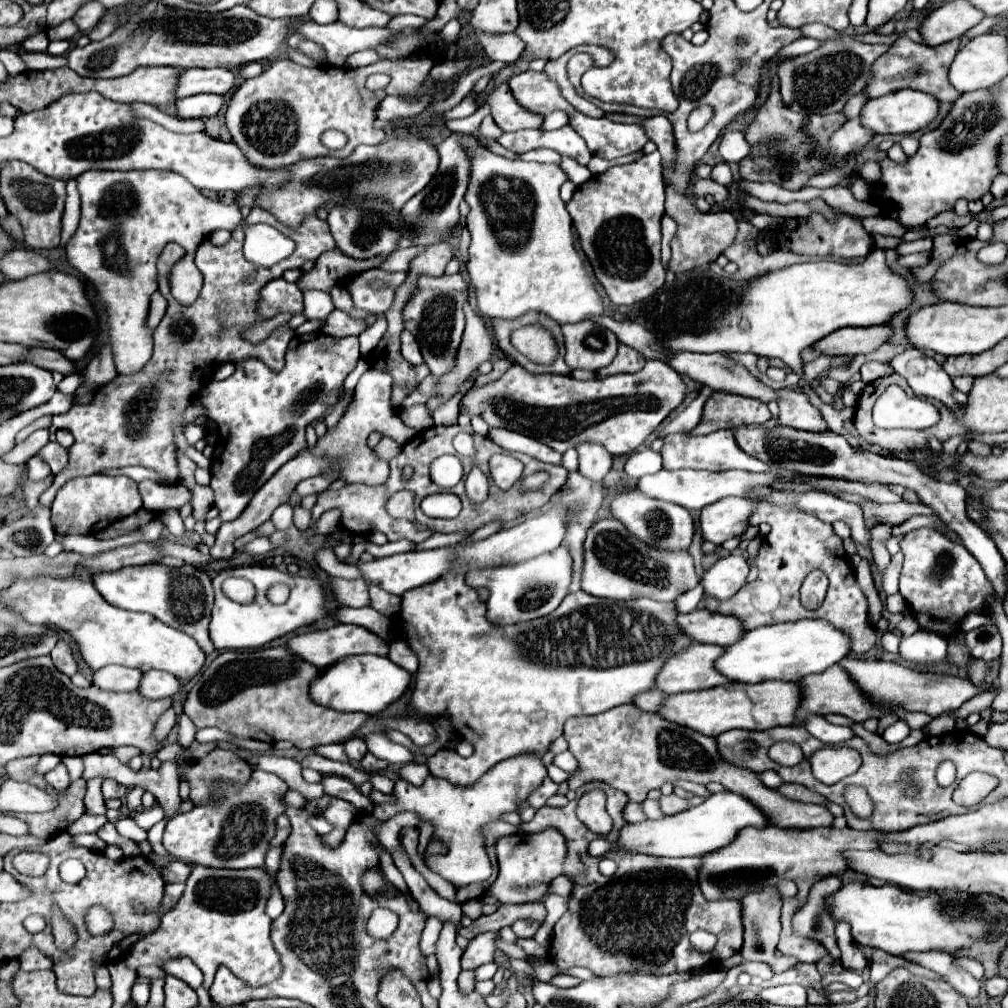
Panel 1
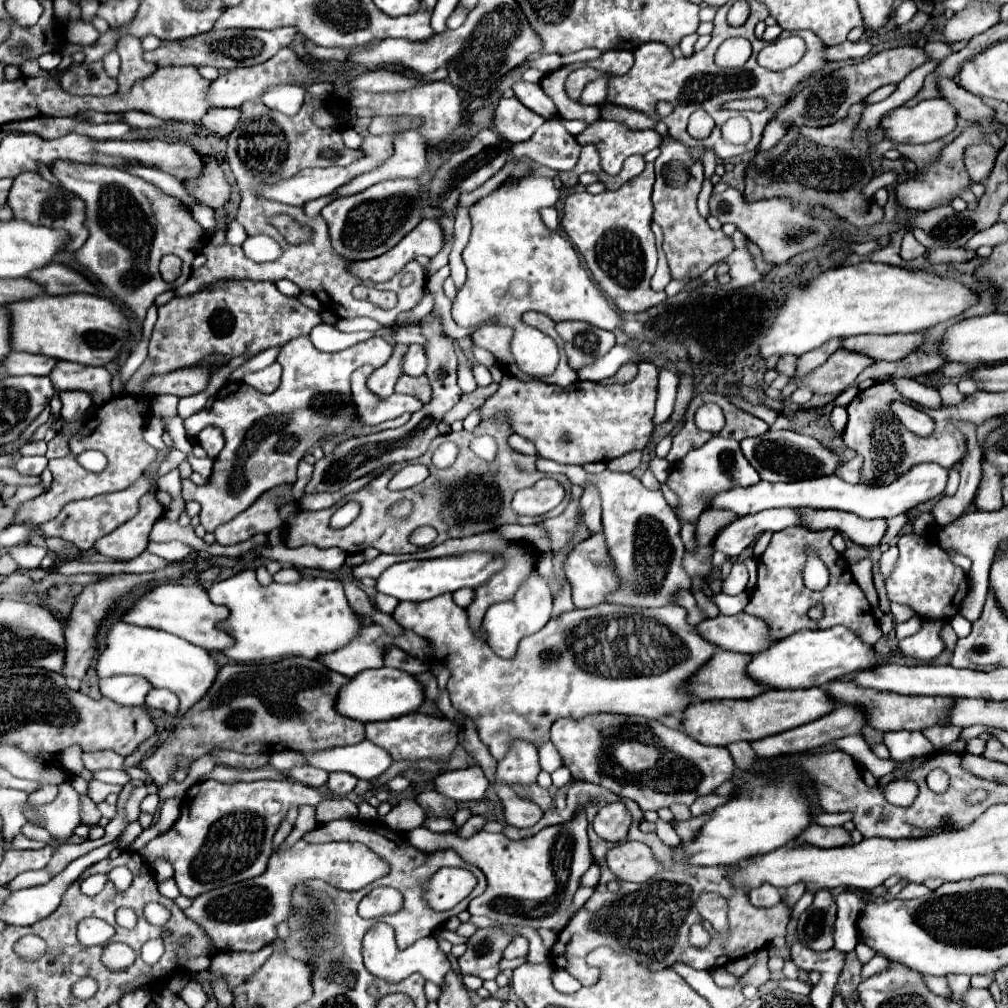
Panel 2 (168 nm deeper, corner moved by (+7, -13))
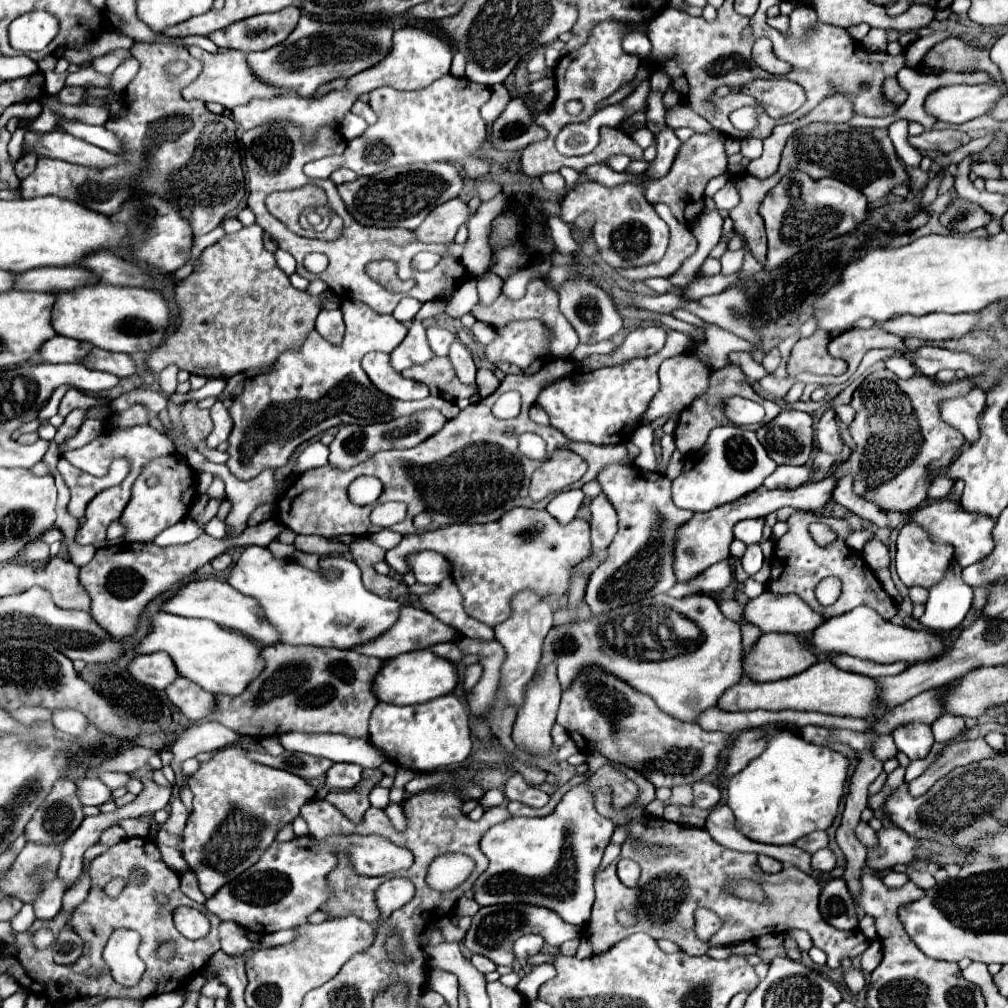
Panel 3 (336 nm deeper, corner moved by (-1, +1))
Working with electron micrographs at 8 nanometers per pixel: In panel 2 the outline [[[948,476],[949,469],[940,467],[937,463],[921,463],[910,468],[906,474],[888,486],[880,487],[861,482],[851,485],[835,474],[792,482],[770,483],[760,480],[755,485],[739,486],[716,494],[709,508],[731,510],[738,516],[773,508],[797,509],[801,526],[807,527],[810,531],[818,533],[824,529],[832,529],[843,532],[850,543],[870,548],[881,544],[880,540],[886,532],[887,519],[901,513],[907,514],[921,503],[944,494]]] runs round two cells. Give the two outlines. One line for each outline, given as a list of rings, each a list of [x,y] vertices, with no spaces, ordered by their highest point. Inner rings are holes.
[[[921,463],[910,468],[906,474],[901,475],[888,486],[880,487],[873,487],[861,482],[851,485],[835,474],[792,482],[770,483],[760,480],[755,485],[739,486],[716,494],[715,498],[711,500],[709,508],[731,510],[738,516],[743,516],[759,513],[765,509],[810,507],[849,511],[863,519],[887,520],[901,513],[907,514],[921,503],[926,503],[944,494],[948,476],[949,469],[940,467],[937,463]]]
[[[797,508],[797,516],[801,526],[810,531],[820,532],[832,529],[843,532],[850,543],[862,547],[874,547],[881,544],[880,540],[886,532],[887,521],[882,519],[863,519],[849,511],[836,509]]]

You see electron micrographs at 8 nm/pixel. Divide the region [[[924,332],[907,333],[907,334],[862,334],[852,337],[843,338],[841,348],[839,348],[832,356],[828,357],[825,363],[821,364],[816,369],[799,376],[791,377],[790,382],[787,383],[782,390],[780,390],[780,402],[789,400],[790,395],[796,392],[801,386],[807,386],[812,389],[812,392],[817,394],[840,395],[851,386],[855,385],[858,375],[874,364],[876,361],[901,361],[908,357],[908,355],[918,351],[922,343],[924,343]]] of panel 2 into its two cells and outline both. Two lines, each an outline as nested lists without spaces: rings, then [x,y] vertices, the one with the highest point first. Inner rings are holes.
[[[924,332],[907,334],[862,334],[843,338],[842,349],[869,355],[876,361],[901,361],[918,351],[924,343]]]
[[[839,348],[825,363],[810,373],[791,377],[790,382],[780,390],[779,401],[789,400],[790,395],[801,386],[810,387],[815,394],[832,393],[839,396],[855,385],[858,375],[874,362],[869,355]]]

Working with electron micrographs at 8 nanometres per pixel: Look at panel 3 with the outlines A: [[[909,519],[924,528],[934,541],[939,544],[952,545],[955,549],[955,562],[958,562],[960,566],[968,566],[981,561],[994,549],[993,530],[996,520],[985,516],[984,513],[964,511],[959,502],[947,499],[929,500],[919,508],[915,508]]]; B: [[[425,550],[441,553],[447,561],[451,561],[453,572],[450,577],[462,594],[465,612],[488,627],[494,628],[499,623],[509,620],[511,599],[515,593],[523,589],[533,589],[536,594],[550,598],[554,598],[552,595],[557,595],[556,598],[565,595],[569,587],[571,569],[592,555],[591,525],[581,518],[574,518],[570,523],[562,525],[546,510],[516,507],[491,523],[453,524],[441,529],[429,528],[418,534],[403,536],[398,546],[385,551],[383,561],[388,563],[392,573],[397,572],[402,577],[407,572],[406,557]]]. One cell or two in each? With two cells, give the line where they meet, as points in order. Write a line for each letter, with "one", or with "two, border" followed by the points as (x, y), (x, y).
A: one
B: one

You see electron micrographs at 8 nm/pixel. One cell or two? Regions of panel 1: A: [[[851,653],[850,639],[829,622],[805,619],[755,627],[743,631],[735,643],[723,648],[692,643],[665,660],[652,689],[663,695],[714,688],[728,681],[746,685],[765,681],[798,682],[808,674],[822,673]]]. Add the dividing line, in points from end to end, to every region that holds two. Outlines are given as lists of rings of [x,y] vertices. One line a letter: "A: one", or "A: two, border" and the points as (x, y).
A: two, border (725, 648), (713, 662), (712, 667), (728, 680)

